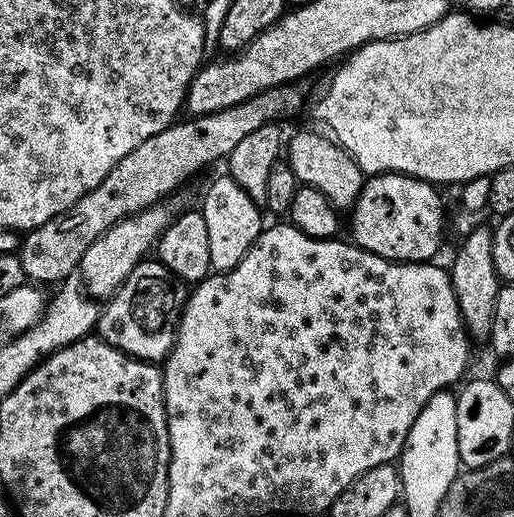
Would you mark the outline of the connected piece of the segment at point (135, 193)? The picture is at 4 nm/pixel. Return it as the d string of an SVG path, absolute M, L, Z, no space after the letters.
M303 83L269 87L233 107L225 107L221 111L206 113L200 117L188 116L187 121L183 121L184 119L176 120L169 127L165 127L165 131L153 135L153 139L145 139L145 143L133 147L133 151L129 151L129 155L125 155L125 159L120 159L117 162L117 167L113 167L113 171L109 171L109 175L105 175L105 179L101 179L101 183L97 183L97 187L93 187L93 191L81 195L81 199L77 199L77 203L73 203L73 207L61 211L61 215L49 219L49 223L41 223L41 227L26 230L17 254L21 259L24 278L28 282L38 283L43 287L48 287L47 285L51 284L54 286L56 283L63 282L69 275L69 271L73 271L73 267L77 267L77 262L80 261L81 255L85 255L88 247L92 245L93 239L105 235L105 231L109 231L109 227L113 227L121 219L131 217L134 213L140 213L143 209L148 209L150 205L158 205L164 199L170 198L167 196L190 173L197 169L203 169L206 165L213 164L214 161L222 162L231 154L233 147L237 147L237 143L241 143L241 139L245 139L245 135L250 135L258 128L283 123L286 117L297 116L302 111L306 101L307 89Z

